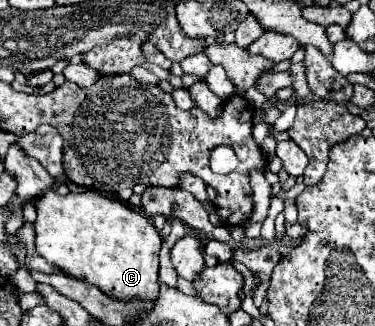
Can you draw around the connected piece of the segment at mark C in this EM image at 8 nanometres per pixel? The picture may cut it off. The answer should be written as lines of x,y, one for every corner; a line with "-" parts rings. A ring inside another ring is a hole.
55,188
45,192
41,198
35,200
37,208
37,220
35,220
35,246
37,254
43,256
49,264
61,268
65,274
73,278
81,278
97,288
101,288
107,296
119,298
119,300
155,300
159,296
159,248
161,248
161,236
155,230
155,226
145,218
143,214
135,212
121,200
109,198
99,194
97,190
87,190
67,196
61,196

